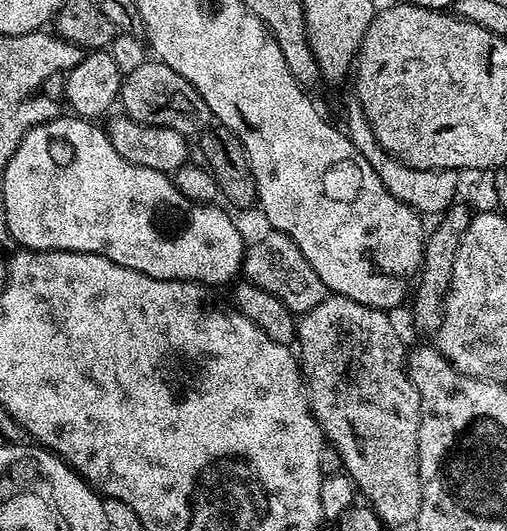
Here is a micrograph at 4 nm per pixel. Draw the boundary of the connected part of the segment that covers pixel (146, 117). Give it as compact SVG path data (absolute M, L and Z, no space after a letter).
M150 59L123 78L120 89L120 105L132 120L151 127L174 129L185 137L196 137L213 122L212 110L203 101L201 94L176 70Z

